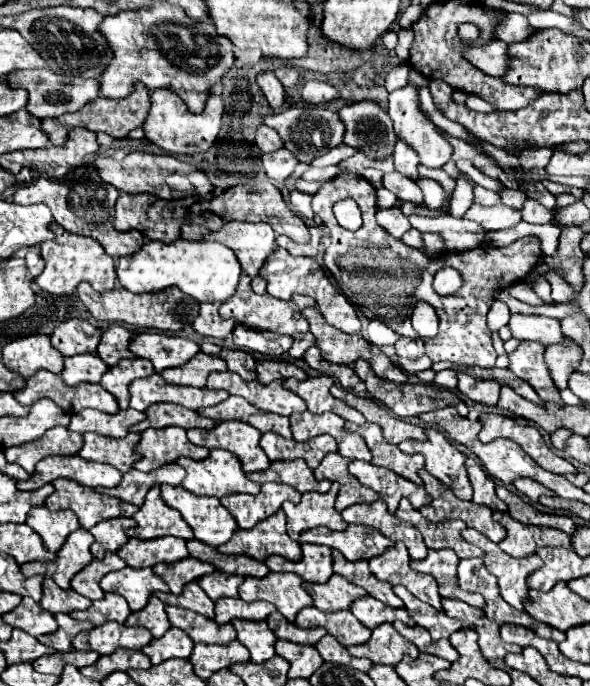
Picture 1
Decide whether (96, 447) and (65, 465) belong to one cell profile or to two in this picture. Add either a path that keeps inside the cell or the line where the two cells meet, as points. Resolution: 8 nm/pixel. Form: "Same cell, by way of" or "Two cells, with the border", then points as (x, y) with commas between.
Two cells, with the border (78, 454), (82, 458), (85, 458), (86, 460), (92, 462), (109, 464), (109, 467), (116, 468), (116, 470), (120, 471), (123, 475)

